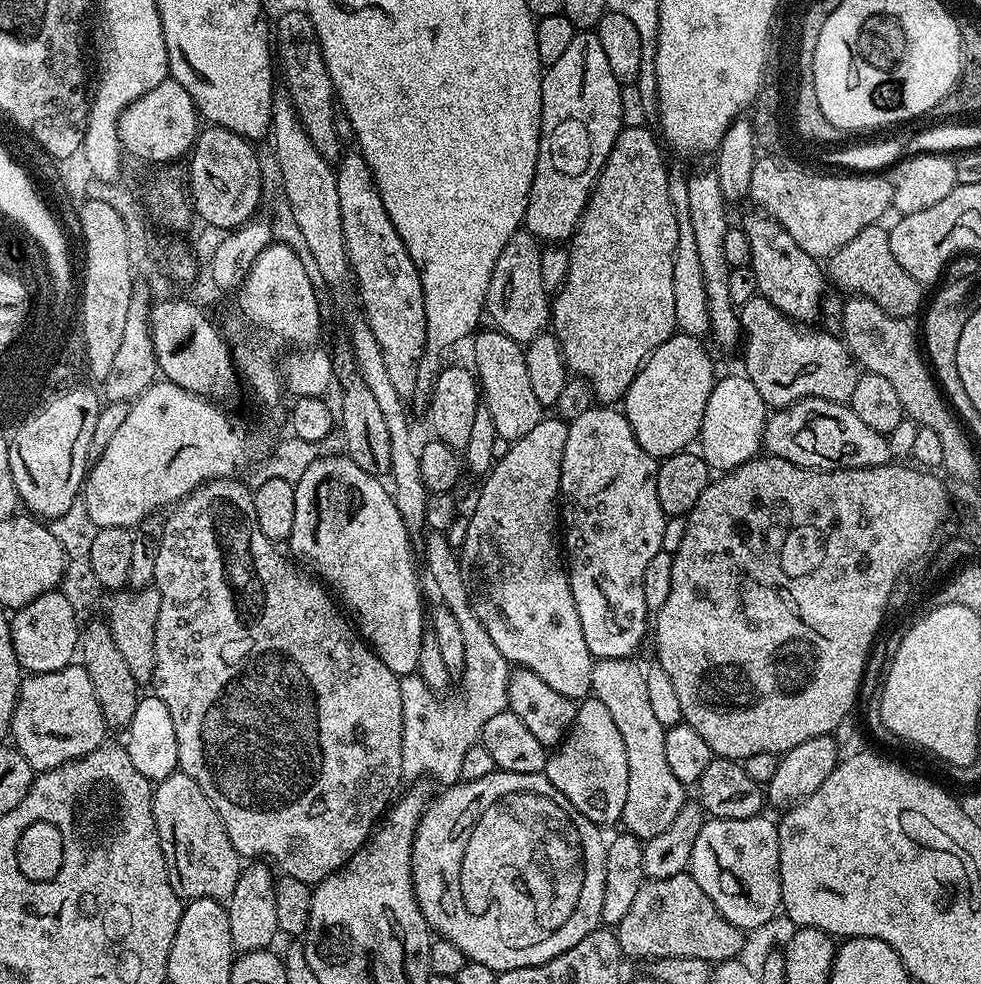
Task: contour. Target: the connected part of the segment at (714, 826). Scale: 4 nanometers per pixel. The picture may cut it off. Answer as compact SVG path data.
M766 817L708 818L698 830L698 838L694 838L690 875L702 886L702 894L714 902L722 918L741 930L762 927L781 907L778 824Z

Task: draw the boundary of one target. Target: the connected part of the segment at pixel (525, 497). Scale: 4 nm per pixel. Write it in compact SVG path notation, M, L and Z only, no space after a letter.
M542 418L526 438L511 441L508 452L493 463L491 471L483 477L484 485L480 488L480 497L476 500L476 509L468 520L468 529L464 532L464 545L459 545L460 571L464 573L464 581L468 587L468 600L472 603L474 614L482 622L486 634L490 634L490 642L498 646L498 650L508 659L509 665L519 666L538 674L546 686L558 690L566 699L579 702L591 693L592 666L594 657L586 646L586 634L582 634L582 622L578 622L578 606L574 606L574 594L570 590L568 569L562 555L562 540L558 535L558 501L560 500L560 475L562 474L562 454L566 450L566 434L568 426L559 418Z

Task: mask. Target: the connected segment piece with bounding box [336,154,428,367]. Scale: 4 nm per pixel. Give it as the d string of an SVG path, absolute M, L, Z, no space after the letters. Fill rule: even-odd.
M345 155L336 168L338 182L338 206L342 212L342 230L348 251L348 265L352 267L352 279L358 289L360 306L364 310L364 318L370 330L374 330L374 338L378 338L382 356L386 366L402 364L406 356L420 356L428 339L426 338L426 310L422 282L402 238L398 238L398 230L394 230L394 222L390 222L390 214L386 214L386 206L382 206L382 198L376 189L372 171L363 156Z

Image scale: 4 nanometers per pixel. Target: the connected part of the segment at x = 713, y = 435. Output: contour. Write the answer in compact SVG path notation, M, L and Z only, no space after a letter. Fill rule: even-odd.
M743 374L724 376L721 380L719 377L710 390L710 398L706 398L706 414L702 414L702 426L698 437L700 457L708 463L709 469L720 474L731 472L732 469L742 466L746 461L756 459L764 443L765 419L766 405L762 394L758 394L754 382L750 382Z

